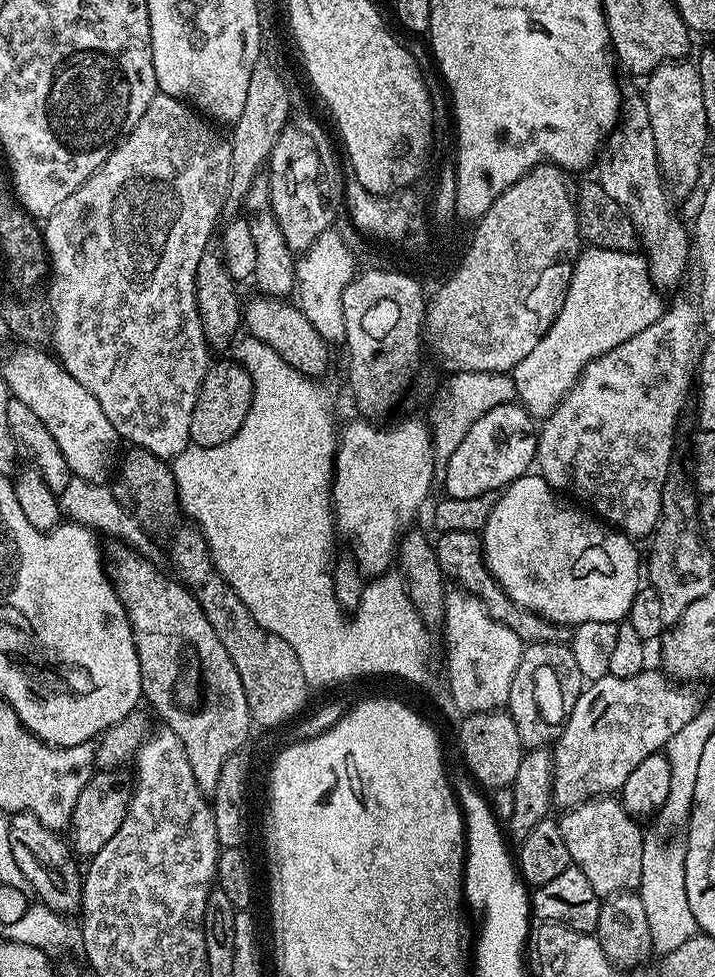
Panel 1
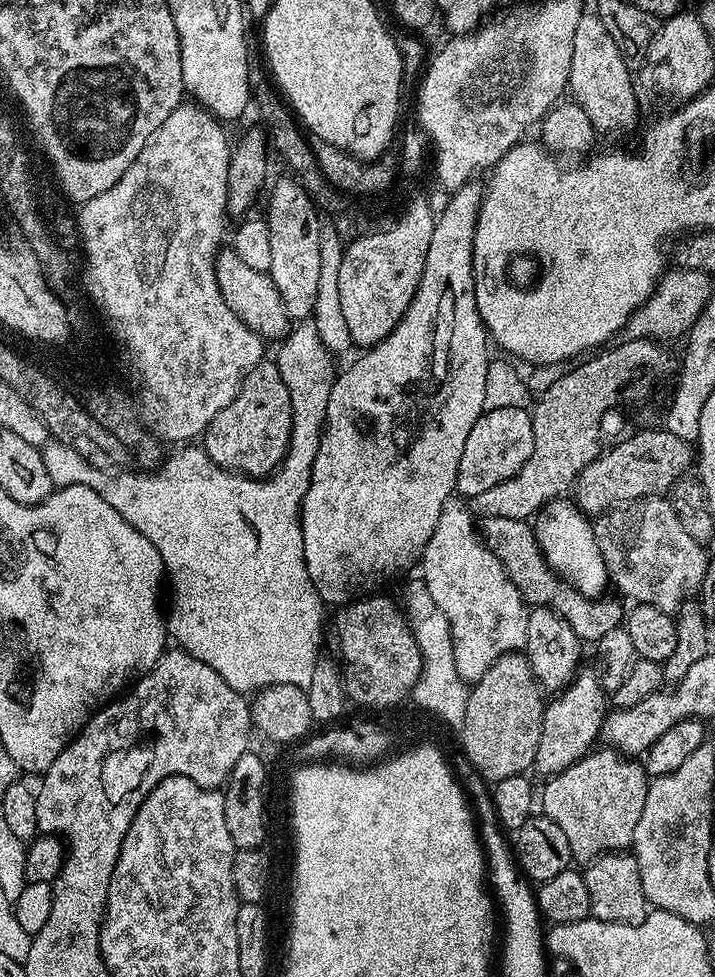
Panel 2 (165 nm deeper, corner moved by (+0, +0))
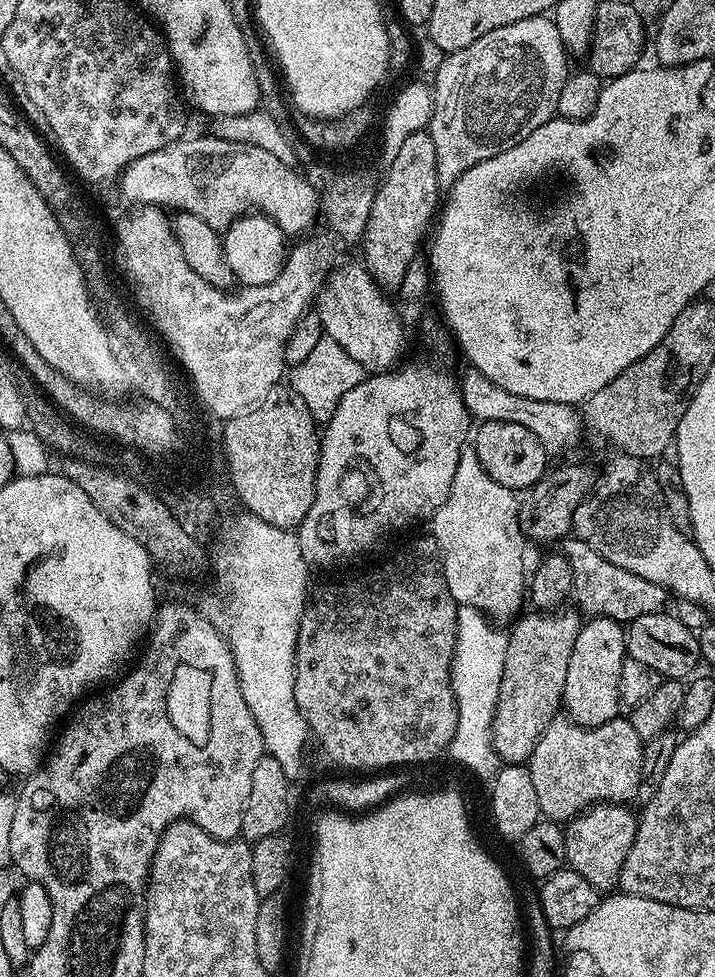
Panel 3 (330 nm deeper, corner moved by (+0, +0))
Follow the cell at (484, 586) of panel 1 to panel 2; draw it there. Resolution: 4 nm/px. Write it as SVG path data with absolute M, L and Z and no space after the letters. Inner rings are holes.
M483 518L479 521L478 531L484 538L488 549L502 562L510 582L520 591L525 604L535 607L546 607L566 620L567 625L583 642L598 642L615 628L621 627L626 620L625 605L616 600L587 596L569 584L567 580L544 560L540 551L533 525L528 520L514 518Z

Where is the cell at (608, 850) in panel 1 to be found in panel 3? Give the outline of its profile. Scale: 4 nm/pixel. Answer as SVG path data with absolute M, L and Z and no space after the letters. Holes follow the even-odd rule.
M555 718L538 738L533 754L527 760L531 781L538 794L538 806L541 813L553 822L567 822L592 807L594 804L631 805L640 795L642 782L642 754L644 741L638 738L631 719L617 718L602 726L583 728L573 720Z

